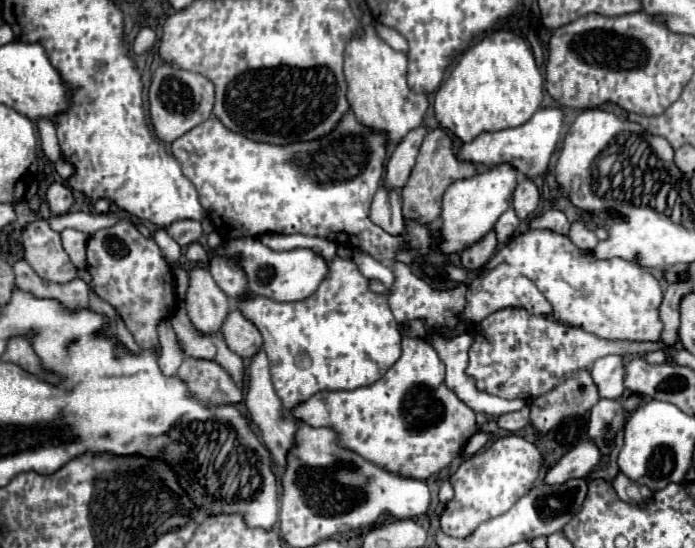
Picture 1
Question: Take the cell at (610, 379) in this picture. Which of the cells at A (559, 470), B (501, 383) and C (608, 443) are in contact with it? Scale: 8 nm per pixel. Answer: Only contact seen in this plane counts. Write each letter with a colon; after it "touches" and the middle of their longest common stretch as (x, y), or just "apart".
A: apart
B: touches (607, 355)
C: touches (611, 399)

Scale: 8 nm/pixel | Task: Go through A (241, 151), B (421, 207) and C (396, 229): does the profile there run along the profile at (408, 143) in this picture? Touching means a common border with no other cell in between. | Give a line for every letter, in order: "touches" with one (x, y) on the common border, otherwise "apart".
A: touches (383, 173)
B: touches (415, 160)
C: touches (389, 189)

